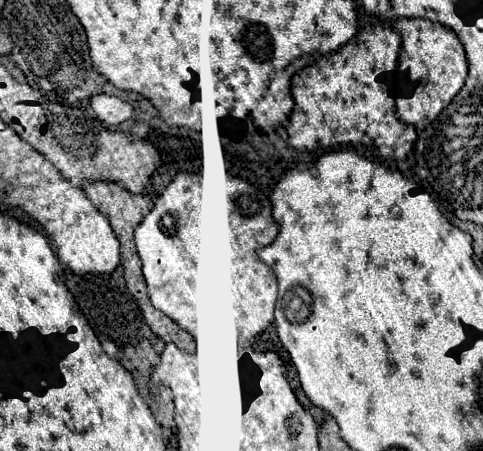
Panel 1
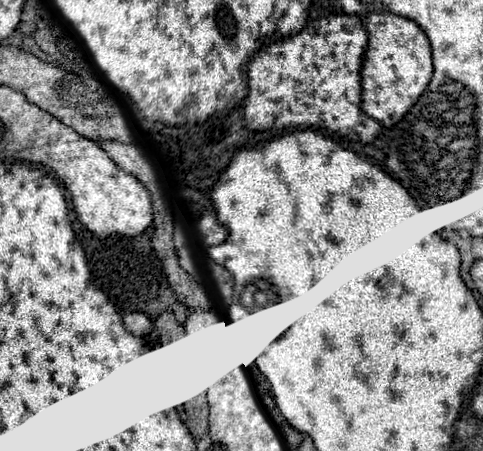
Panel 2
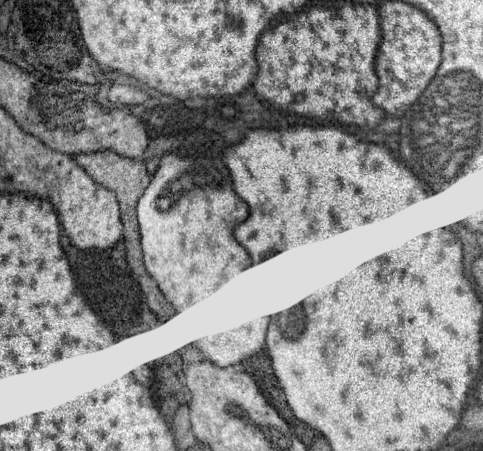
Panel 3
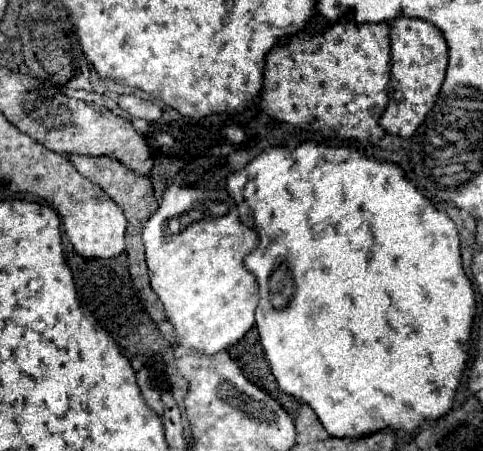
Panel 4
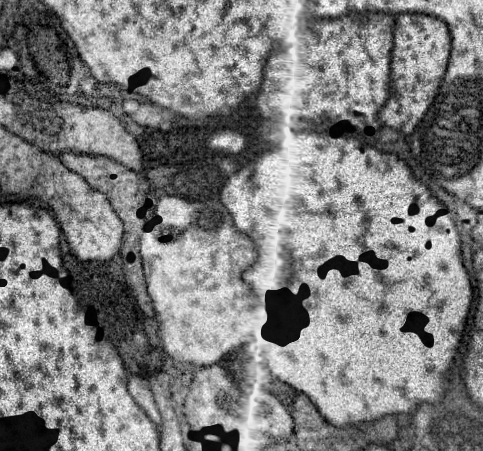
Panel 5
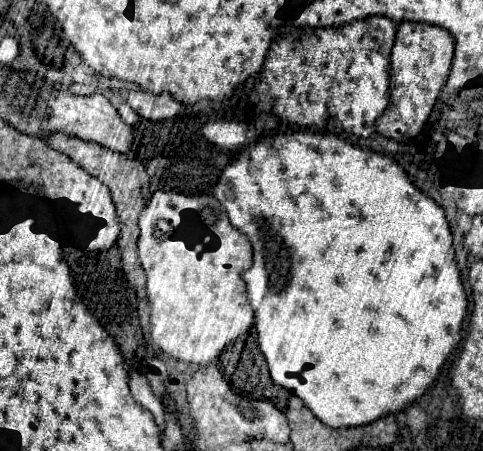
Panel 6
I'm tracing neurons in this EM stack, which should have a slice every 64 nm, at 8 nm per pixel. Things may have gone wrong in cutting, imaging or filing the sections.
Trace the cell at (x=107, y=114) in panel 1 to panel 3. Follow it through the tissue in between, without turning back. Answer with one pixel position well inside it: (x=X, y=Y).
(x=119, y=94)

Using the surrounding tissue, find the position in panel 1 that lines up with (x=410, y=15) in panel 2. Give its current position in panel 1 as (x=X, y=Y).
(x=445, y=22)

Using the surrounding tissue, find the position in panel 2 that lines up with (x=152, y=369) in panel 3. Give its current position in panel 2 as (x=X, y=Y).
(x=151, y=323)

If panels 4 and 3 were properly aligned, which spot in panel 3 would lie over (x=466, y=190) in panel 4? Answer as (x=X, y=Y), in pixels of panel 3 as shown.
(x=458, y=171)

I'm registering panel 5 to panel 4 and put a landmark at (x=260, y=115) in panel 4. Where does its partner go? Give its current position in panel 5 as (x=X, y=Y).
(x=260, y=122)

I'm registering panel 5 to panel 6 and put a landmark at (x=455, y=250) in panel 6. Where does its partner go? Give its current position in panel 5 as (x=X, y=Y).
(x=456, y=243)

